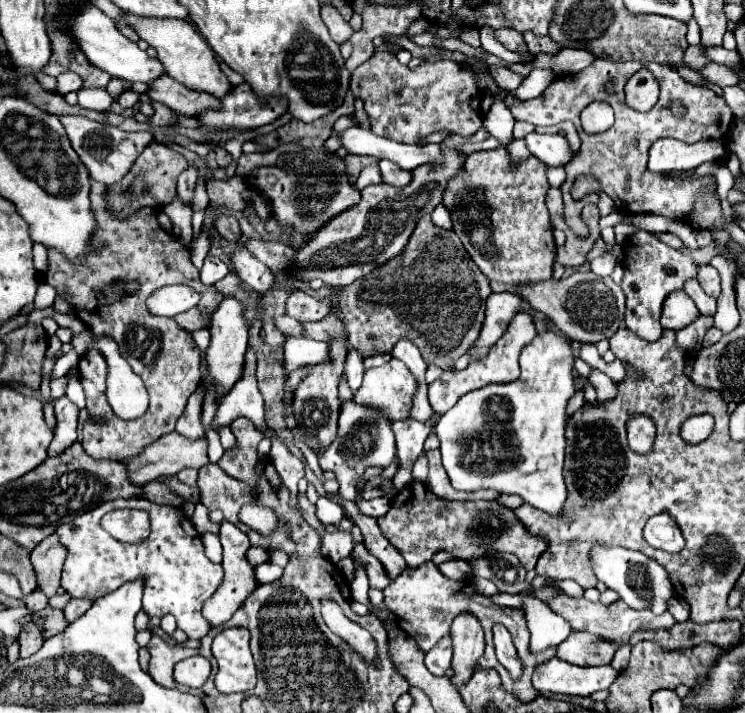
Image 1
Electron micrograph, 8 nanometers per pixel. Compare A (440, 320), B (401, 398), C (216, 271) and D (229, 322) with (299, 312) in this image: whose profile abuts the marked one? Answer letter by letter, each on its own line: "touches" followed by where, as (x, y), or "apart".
A: touches (315, 297)
B: apart
C: apart
D: apart

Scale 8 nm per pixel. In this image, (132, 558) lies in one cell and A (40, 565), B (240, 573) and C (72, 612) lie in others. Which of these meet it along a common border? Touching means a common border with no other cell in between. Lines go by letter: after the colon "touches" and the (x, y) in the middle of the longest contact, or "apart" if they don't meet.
A: touches (65, 556)
B: touches (211, 596)
C: touches (83, 598)

